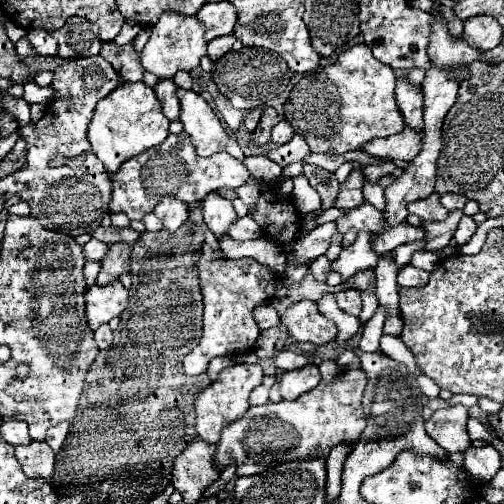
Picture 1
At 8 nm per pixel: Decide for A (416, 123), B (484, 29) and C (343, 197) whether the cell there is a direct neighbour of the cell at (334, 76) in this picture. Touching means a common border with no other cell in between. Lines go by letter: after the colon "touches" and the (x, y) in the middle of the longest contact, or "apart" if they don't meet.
A: touches (396, 101)
B: apart
C: apart

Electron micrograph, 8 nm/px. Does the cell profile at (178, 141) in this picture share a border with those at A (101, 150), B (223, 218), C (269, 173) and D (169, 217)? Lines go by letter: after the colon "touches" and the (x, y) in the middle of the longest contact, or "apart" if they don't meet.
A: touches (141, 152)
B: touches (206, 195)
C: touches (248, 169)
D: touches (172, 196)

